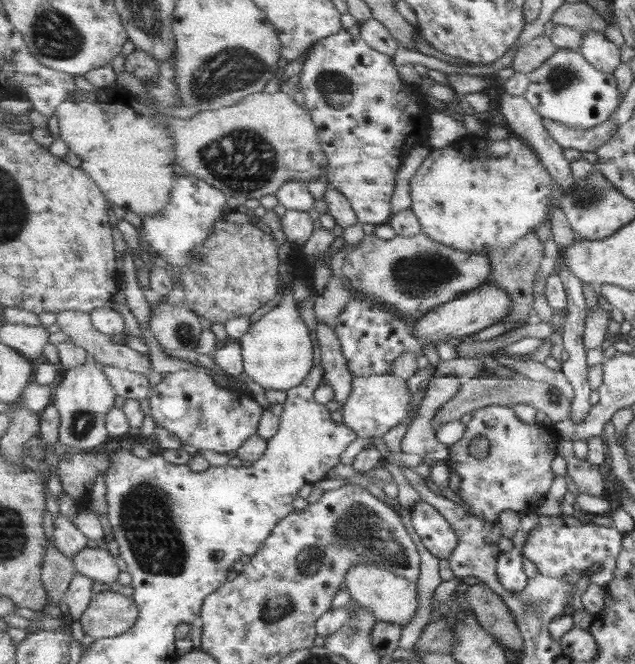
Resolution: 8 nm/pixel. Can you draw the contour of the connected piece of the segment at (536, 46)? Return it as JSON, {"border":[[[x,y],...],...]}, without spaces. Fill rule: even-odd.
{"border":[[[551,37],[536,38],[521,47],[521,51],[517,52],[513,59],[512,68],[515,72],[529,74],[549,61],[549,58],[555,55],[556,50]]]}

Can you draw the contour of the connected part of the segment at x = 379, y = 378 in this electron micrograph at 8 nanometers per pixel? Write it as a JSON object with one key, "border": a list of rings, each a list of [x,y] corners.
{"border":[[[392,374],[371,376],[354,375],[354,390],[342,406],[342,420],[351,427],[359,437],[382,437],[393,427],[407,424],[407,427],[418,417],[420,404],[412,402],[409,390],[411,382]]]}

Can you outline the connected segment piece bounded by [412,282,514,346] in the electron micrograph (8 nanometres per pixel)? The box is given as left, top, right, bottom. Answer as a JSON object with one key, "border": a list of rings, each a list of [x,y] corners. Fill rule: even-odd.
{"border":[[[487,282],[455,300],[432,309],[431,312],[416,321],[412,330],[414,336],[422,343],[430,342],[437,346],[437,343],[447,342],[451,338],[464,340],[488,326],[499,323],[505,320],[513,308],[514,302],[510,294],[502,286]]]}

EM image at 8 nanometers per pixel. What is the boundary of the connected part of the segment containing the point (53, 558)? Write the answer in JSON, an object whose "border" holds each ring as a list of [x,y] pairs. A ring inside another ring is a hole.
{"border":[[[55,543],[48,544],[45,562],[42,564],[42,581],[49,594],[49,603],[66,598],[73,577],[78,570],[73,559],[63,555]]]}

